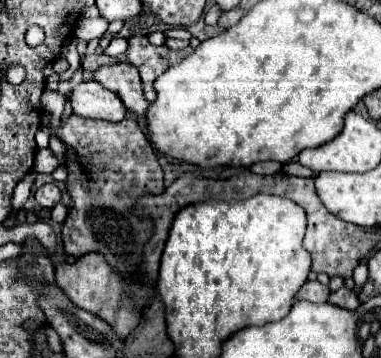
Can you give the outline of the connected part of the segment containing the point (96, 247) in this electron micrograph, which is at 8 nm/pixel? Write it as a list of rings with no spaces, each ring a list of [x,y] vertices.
[[[72,113],[62,121],[60,137],[68,147],[66,185],[72,197],[72,207],[62,227],[64,251],[76,257],[90,251],[102,253],[118,273],[128,277],[136,269],[136,263],[142,257],[142,245],[152,233],[150,221],[132,215],[132,205],[144,193],[164,191],[164,173],[156,153],[136,119],[110,123]]]

